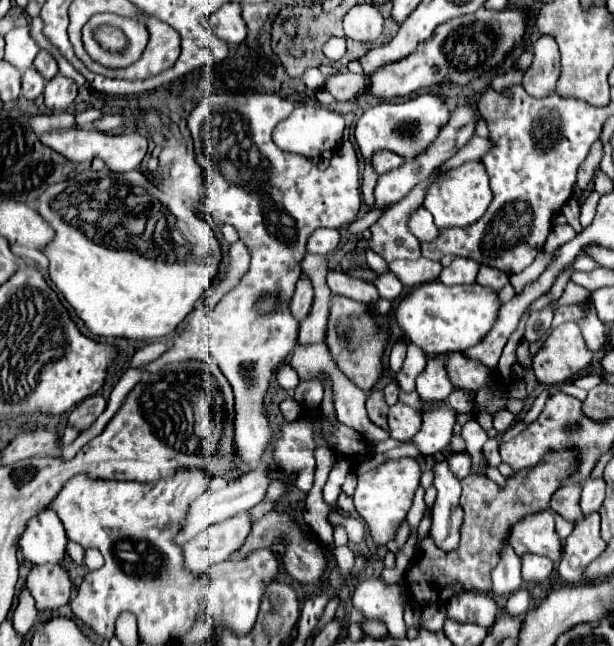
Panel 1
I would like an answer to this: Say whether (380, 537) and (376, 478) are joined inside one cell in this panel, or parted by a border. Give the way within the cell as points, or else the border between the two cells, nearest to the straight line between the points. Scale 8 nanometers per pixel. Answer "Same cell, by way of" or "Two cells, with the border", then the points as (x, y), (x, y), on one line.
Same cell, by way of (385, 508)

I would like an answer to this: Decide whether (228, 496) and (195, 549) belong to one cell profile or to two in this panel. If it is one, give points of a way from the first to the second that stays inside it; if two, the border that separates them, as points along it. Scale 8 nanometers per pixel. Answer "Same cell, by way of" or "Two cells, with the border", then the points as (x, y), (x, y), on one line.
Two cells, with the border (182, 546), (187, 544), (187, 541), (198, 537), (199, 533), (208, 529), (211, 525), (222, 523), (239, 513), (248, 512)

